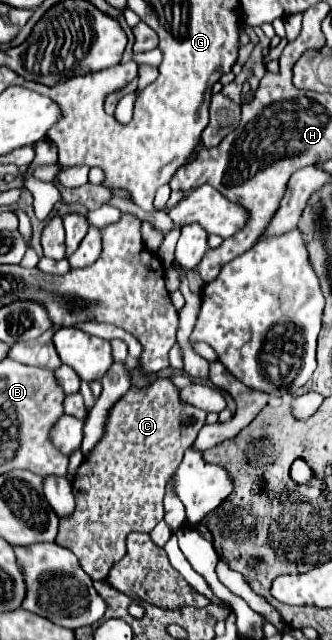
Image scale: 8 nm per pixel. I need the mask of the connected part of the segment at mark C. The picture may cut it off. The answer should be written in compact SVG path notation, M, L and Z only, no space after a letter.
M156 378L146 388L130 386L130 390L110 408L104 436L86 456L86 460L74 476L72 486L76 496L76 508L70 516L64 516L60 520L60 530L56 536L56 542L60 546L70 548L76 554L84 572L92 580L104 580L108 576L110 566L124 556L126 536L130 532L150 532L164 518L164 486L180 466L186 448L192 446L204 422L206 412L192 404L184 404L180 400L180 390L170 378Z

